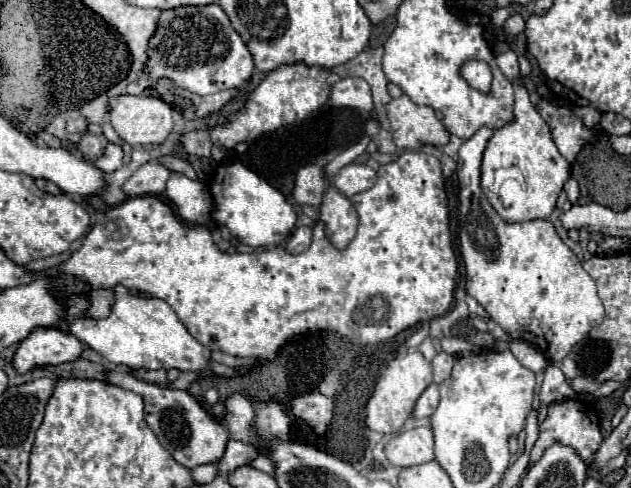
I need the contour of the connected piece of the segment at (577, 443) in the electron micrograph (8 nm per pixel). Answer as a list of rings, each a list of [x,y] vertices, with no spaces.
[[[565,400],[563,404],[557,404],[557,406],[551,404],[547,418],[539,426],[539,438],[531,450],[531,464],[535,464],[541,458],[541,454],[555,442],[561,442],[565,446],[573,446],[585,460],[589,460],[597,452],[599,444],[603,442],[599,436],[599,422],[597,422],[595,410],[585,406],[579,400]]]

